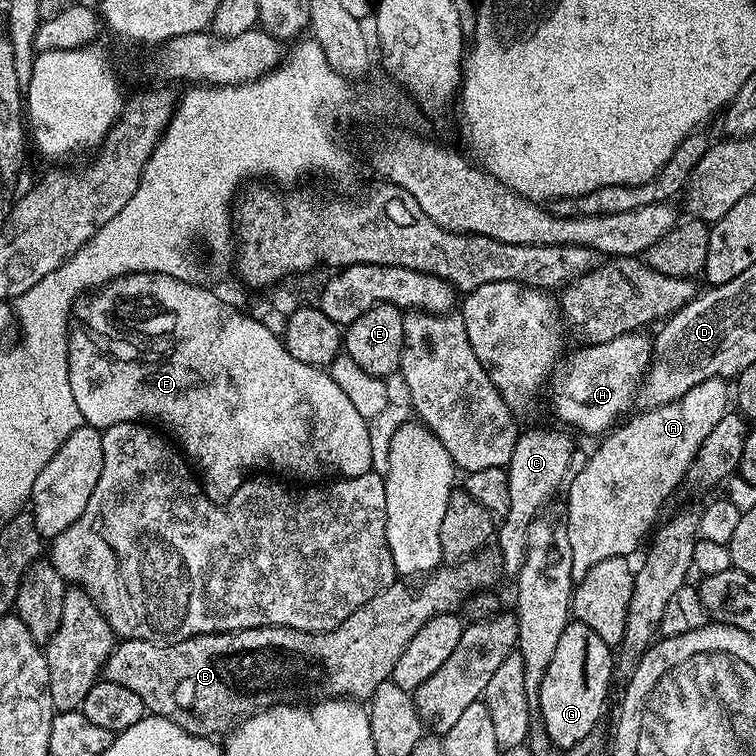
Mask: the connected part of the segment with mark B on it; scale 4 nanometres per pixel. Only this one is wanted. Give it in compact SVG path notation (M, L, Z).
M481 550L467 560L448 562L436 569L423 581L417 592L393 582L383 588L370 602L358 606L346 622L334 626L329 632L303 632L293 628L247 628L241 632L211 632L195 636L177 644L155 644L145 640L121 639L104 663L103 675L126 690L134 690L142 698L145 709L151 715L165 716L170 722L182 726L195 736L209 738L227 734L240 721L256 712L273 708L276 704L319 702L337 698L367 701L391 677L402 650L422 630L432 616L444 612L455 613L474 592L493 587L496 575L501 575L502 565L495 551Z

